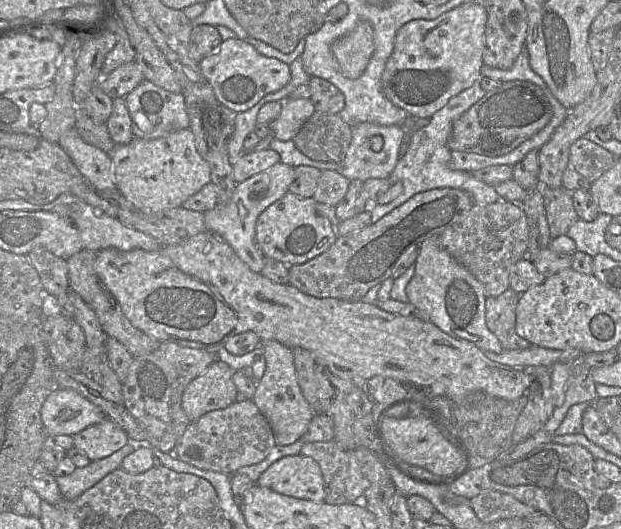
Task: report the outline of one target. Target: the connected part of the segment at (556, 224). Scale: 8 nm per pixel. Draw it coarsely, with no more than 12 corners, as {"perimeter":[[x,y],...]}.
{"perimeter":[[541,185],[551,238],[579,219],[571,193]]}

